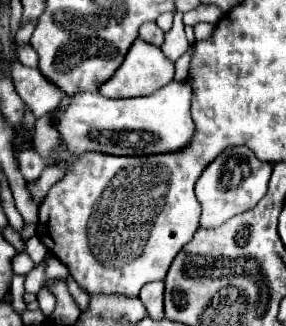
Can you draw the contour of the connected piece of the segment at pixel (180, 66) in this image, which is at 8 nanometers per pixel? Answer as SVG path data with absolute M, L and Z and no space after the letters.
M189 45L189 49L175 61L175 79L177 81L183 81L187 77L187 71L189 71L189 59L193 55L193 45Z

